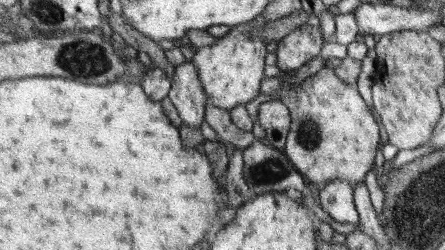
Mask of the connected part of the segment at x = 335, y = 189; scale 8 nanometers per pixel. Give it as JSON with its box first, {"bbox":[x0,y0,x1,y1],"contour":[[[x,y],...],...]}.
{"bbox":[319,179,359,223],"contour":[[[335,179],[325,183],[320,191],[319,201],[323,211],[329,214],[331,219],[339,223],[359,222],[359,213],[355,205],[355,185],[345,179]]]}

